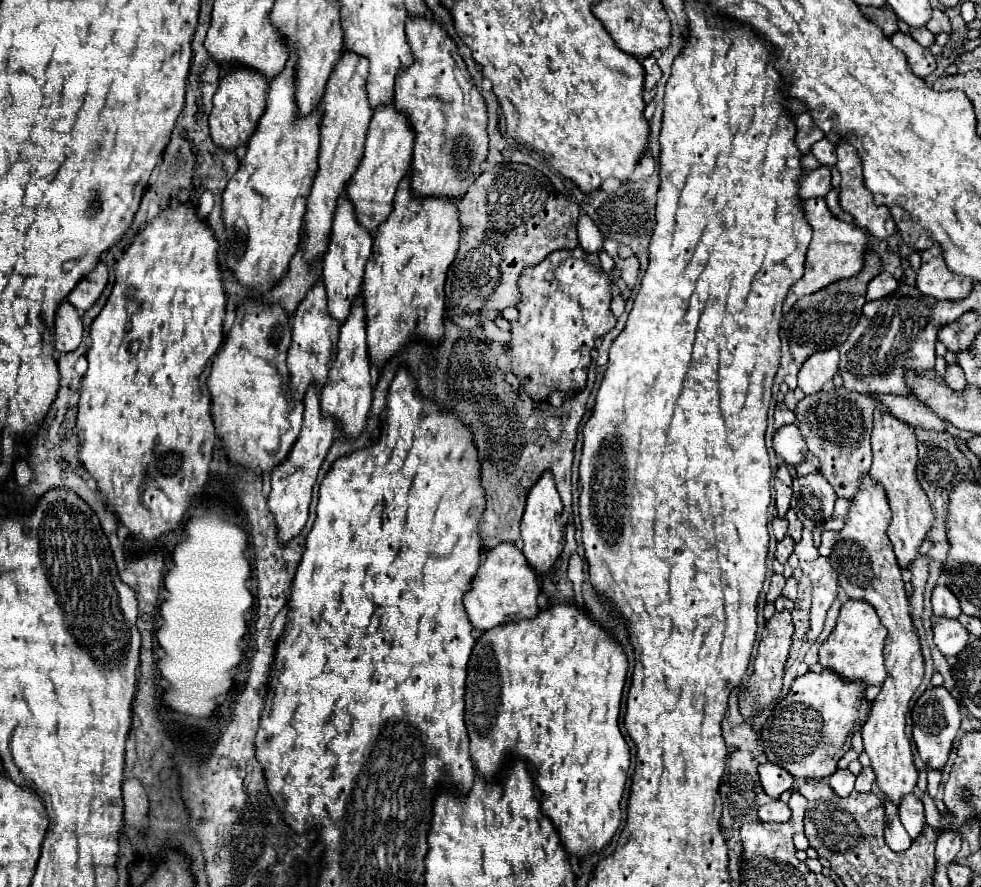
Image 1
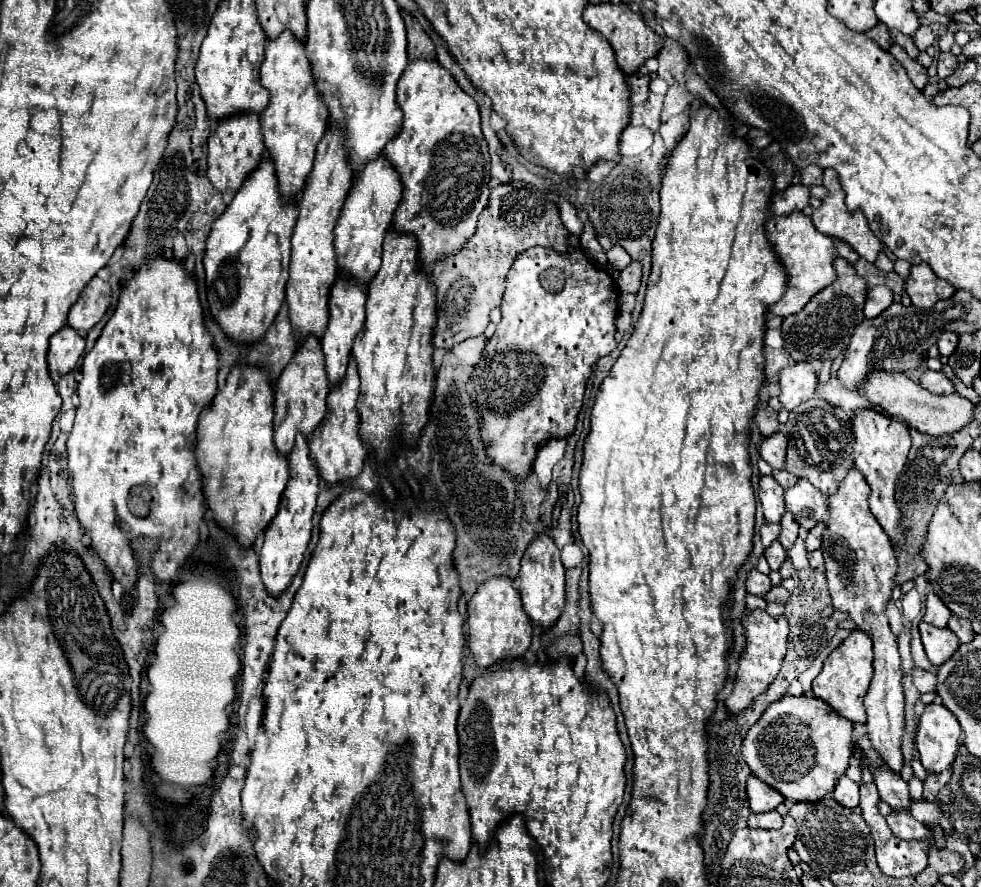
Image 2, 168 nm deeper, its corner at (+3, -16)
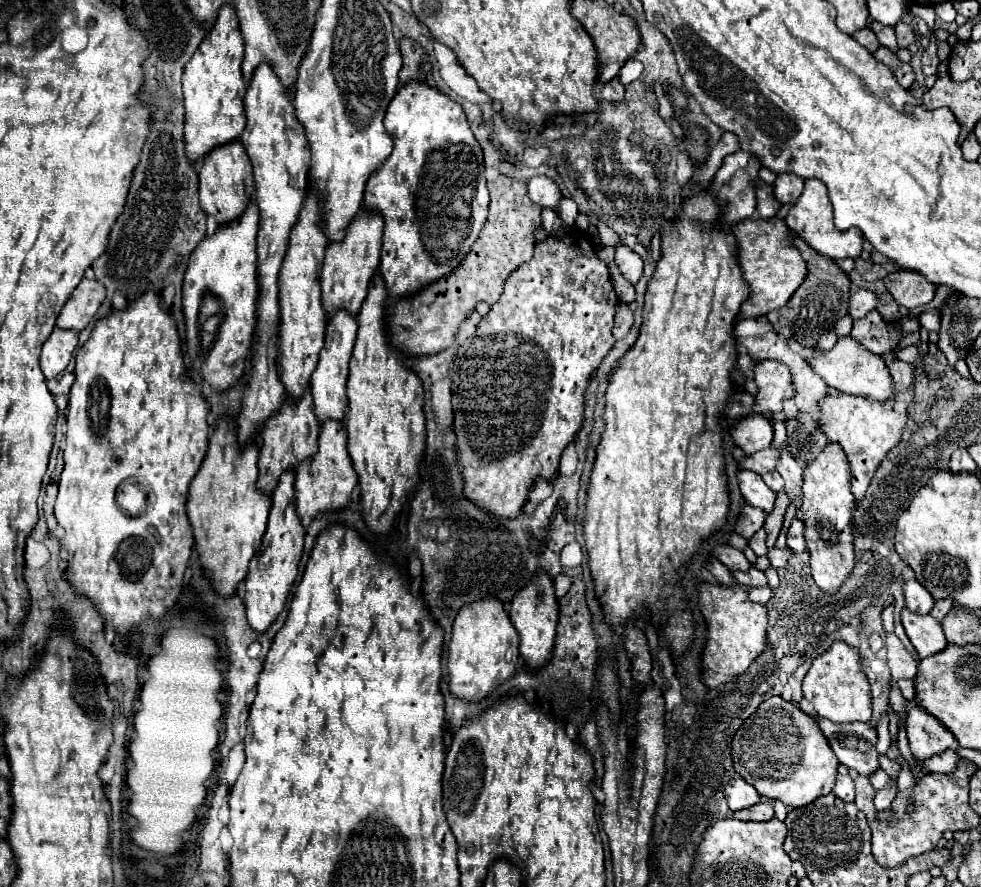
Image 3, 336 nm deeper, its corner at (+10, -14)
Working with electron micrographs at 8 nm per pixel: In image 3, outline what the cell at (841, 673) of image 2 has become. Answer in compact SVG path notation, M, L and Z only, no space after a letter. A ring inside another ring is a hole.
M842 640L834 642L824 654L820 654L804 682L802 682L804 698L814 706L816 714L820 718L828 718L832 722L868 722L872 716L872 704L870 704L870 684L866 674L860 672L860 656L858 650Z

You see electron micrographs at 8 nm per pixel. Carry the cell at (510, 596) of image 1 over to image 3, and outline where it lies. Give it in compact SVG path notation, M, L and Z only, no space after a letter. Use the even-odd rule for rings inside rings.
M480 598L480 602L470 602L460 610L460 614L456 614L448 648L450 690L454 696L464 700L484 698L514 674L520 658L518 632L512 626L504 604L496 602L496 598Z

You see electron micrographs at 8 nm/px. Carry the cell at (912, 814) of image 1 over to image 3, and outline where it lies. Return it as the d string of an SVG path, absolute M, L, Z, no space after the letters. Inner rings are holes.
M816 716L840 764L856 770L860 776L872 776L880 770L876 752L876 730L866 722L834 723Z

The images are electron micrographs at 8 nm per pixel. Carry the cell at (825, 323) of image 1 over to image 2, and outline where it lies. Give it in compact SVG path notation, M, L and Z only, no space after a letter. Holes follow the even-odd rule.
M835 258L835 272L837 278L833 284L817 292L801 312L783 318L781 334L785 340L785 350L795 358L797 362L811 362L811 360L827 360L835 358L841 350L847 348L851 332L857 324L863 322L863 302L867 284L861 276L857 276L855 268L845 262L843 258Z

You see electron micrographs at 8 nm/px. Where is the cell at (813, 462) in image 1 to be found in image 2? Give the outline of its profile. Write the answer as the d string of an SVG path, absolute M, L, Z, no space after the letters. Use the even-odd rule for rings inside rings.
M773 470L773 474L771 474L775 480L777 480L777 484L781 484L785 490L787 488L791 488L795 482L797 482L797 478L795 476L791 476L789 472L785 472L785 470Z

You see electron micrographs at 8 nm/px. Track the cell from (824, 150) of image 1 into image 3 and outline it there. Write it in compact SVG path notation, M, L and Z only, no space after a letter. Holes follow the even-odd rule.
M780 174L774 182L774 194L782 204L796 202L804 190L804 178L796 178L796 174Z

